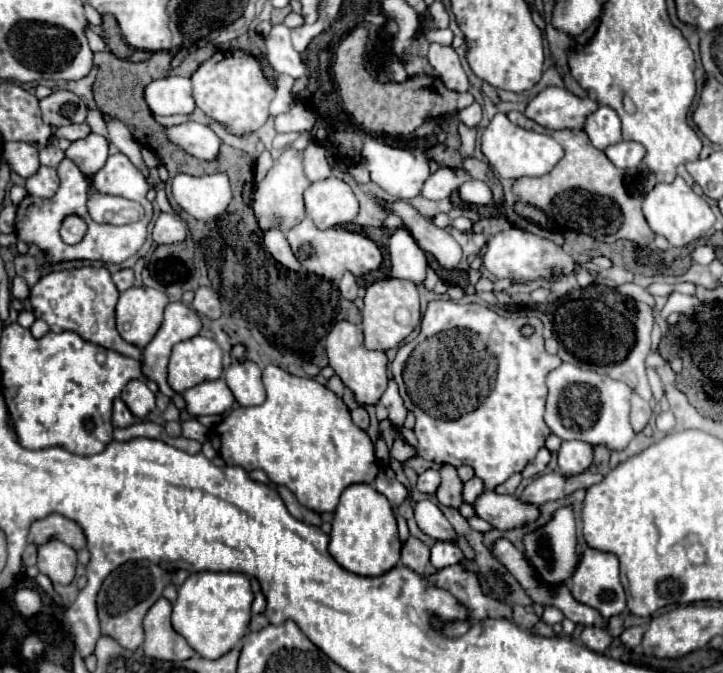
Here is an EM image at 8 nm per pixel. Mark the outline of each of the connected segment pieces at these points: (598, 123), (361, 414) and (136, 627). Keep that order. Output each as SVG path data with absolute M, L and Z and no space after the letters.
M607 105L597 107L585 119L585 133L589 135L591 143L597 149L605 151L605 147L621 141L621 121L619 121L619 115L615 113L615 109L611 109Z
M365 407L353 409L353 411L351 411L351 419L353 419L353 423L355 423L359 429L363 429L363 431L369 427L369 415L367 415Z
M129 561L111 571L97 595L97 615L101 623L101 635L113 637L121 647L135 651L143 643L141 621L149 607L161 597L165 585L171 583L167 571L151 561Z

